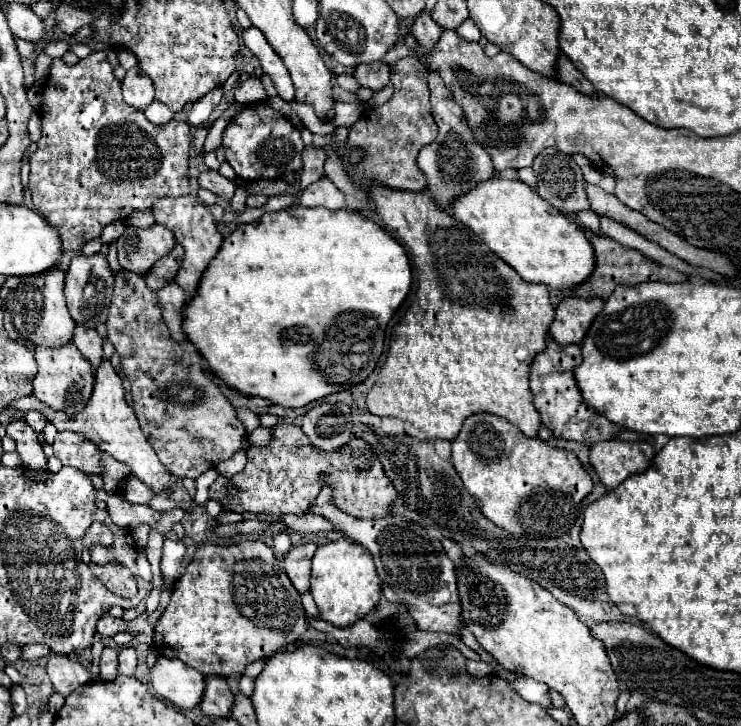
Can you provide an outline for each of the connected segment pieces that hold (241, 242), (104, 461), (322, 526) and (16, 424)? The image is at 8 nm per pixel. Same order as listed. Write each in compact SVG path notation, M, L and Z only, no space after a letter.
M291 205L281 211L265 213L257 223L243 223L231 235L225 237L219 253L201 275L195 295L183 307L183 331L187 339L199 349L203 359L209 363L209 369L217 377L221 377L231 389L249 397L255 395L255 397L267 399L273 405L297 409L297 407L309 405L311 401L323 399L331 393L351 389L353 385L363 383L369 377L369 373L375 369L383 353L385 327L389 319L393 317L395 309L407 297L409 287L411 287L411 267L409 267L405 249L389 233L385 233L375 221L361 217L359 213L343 211L343 209L331 211L327 207L309 209L303 205Z
M101 451L101 469L103 469L103 473L101 473L103 489L113 495L121 493L121 485L131 475L131 469L125 463L109 457L105 451Z
M285 513L281 515L283 523L297 531L297 533L319 533L319 531L333 531L333 525L315 513L303 513L303 515L293 515L293 513Z
M21 419L9 421L7 435L17 443L17 453L21 455L25 467L31 467L35 471L45 471L47 457L39 443L39 435L25 421Z

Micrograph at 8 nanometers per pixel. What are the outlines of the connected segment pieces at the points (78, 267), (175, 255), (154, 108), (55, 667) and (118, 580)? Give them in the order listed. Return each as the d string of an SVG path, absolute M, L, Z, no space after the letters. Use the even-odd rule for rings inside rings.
M103 253L75 255L71 259L69 269L65 273L65 299L67 309L75 323L85 327L97 327L99 323L105 323L111 293L113 293L113 271L109 269L109 263Z
M175 245L175 249L165 255L163 259L159 259L147 273L145 273L145 283L151 291L159 291L169 279L173 279L181 267L181 259L183 259L183 247Z
M153 101L143 113L149 121L153 121L153 125L161 125L173 119L173 113L165 105L161 105L161 101Z
M57 653L49 655L45 669L47 669L47 675L49 675L55 691L61 693L63 697L73 693L83 683L89 683L89 679L91 679L91 673L77 659L57 655Z
M111 565L111 569L99 569L97 579L115 595L121 597L133 597L137 593L137 583L135 577L131 575L129 569L121 565Z

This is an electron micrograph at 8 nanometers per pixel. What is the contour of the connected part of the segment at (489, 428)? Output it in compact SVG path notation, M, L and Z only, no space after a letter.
M491 413L471 415L463 421L459 435L451 441L451 463L483 515L497 527L525 537L559 537L569 531L577 519L583 497L593 489L589 473L581 467L573 451L551 447L537 437L527 437L517 425Z

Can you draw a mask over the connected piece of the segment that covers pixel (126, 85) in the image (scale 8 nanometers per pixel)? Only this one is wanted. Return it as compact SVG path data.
M139 67L127 71L127 75L121 81L121 89L123 89L125 103L139 111L143 111L155 99L153 83L149 77L145 77L143 71L139 71Z

